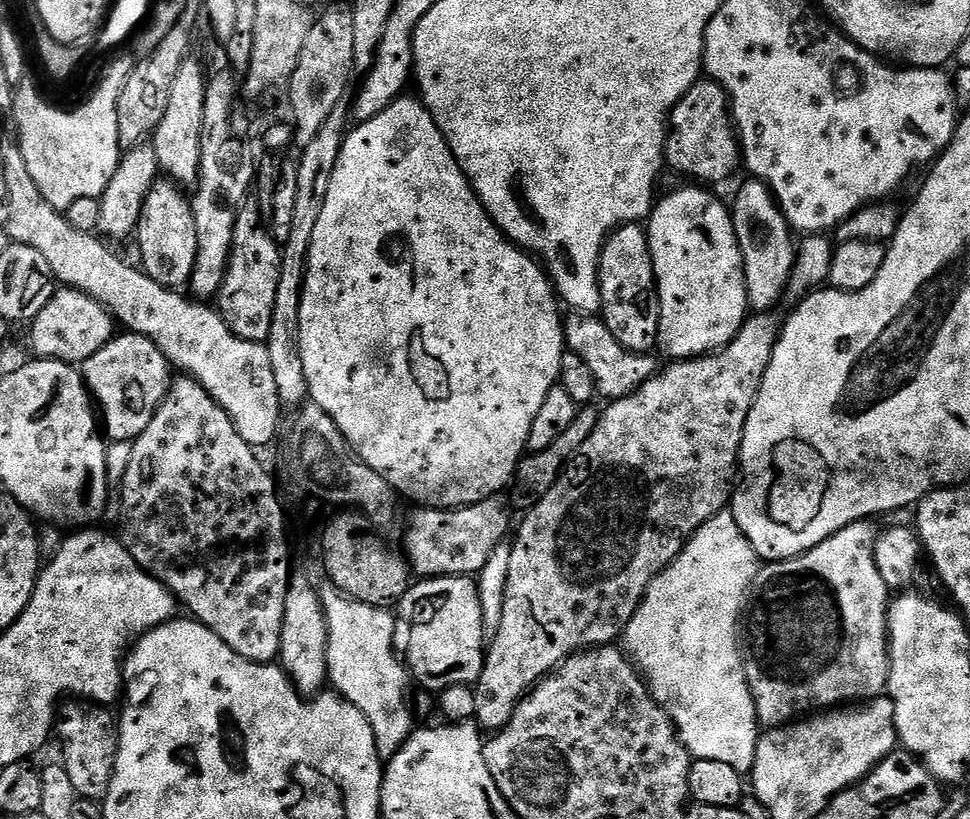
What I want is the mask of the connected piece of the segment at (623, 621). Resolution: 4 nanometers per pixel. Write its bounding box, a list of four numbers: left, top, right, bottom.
[474,311,782,730]

